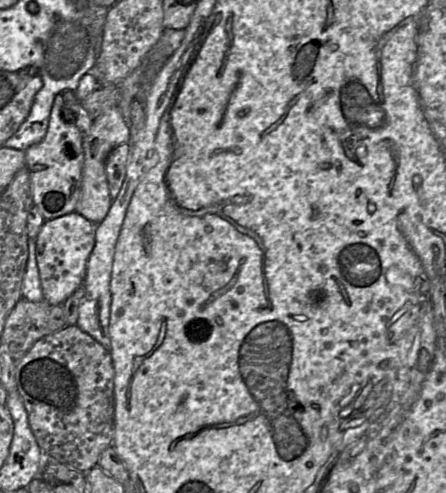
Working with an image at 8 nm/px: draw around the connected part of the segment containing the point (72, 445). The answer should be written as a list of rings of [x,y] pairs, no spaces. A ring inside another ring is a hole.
[[[76,324],[64,326],[36,341],[16,362],[15,379],[30,428],[41,450],[82,473],[97,466],[102,451],[113,446],[114,368],[110,351]]]

